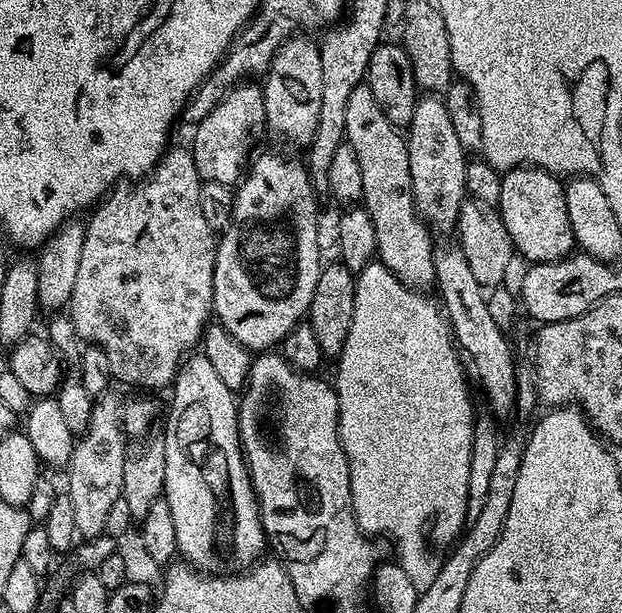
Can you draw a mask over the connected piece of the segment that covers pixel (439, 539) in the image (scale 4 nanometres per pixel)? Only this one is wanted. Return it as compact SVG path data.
M380 261L371 262L358 273L355 287L356 305L353 306L353 319L342 354L337 359L339 372L336 373L335 379L333 378L333 386L339 395L339 436L345 449L345 457L349 461L351 504L357 525L363 530L364 535L372 537L388 535L395 542L395 551L399 554L397 556L399 567L405 569L409 581L413 581L413 585L421 592L429 589L429 585L433 585L433 580L441 570L445 552L460 538L468 522L466 503L469 493L470 453L477 415L476 412L471 412L471 395L467 392L467 379L463 376L465 363L442 306L432 296L431 300L430 294L407 287Z

